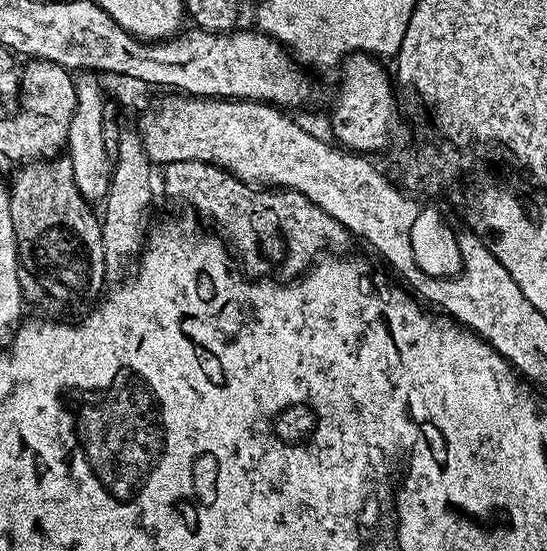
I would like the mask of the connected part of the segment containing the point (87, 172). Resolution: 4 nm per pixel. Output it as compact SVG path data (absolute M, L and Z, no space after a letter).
M80 73L75 76L76 104L74 117L70 121L70 133L66 157L71 161L74 169L74 185L87 201L103 200L108 193L108 186L112 183L112 168L110 153L106 149L106 141L102 137L102 117L104 116L104 87L100 84L101 76L96 73Z

